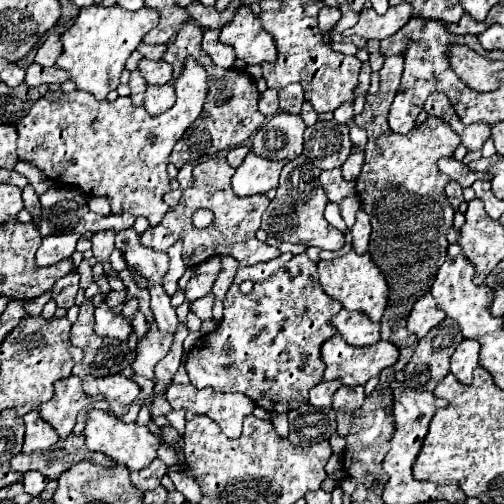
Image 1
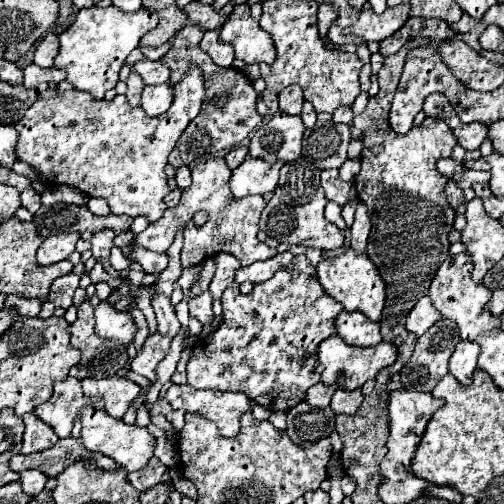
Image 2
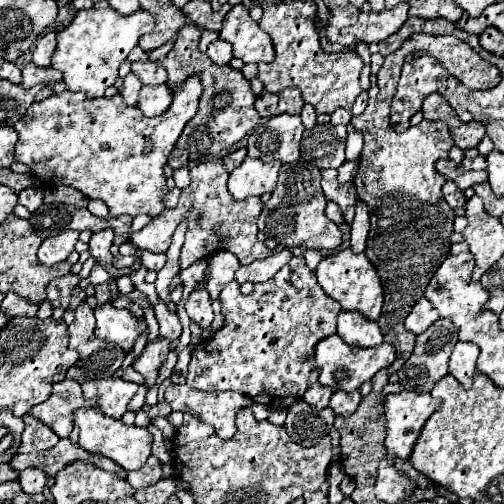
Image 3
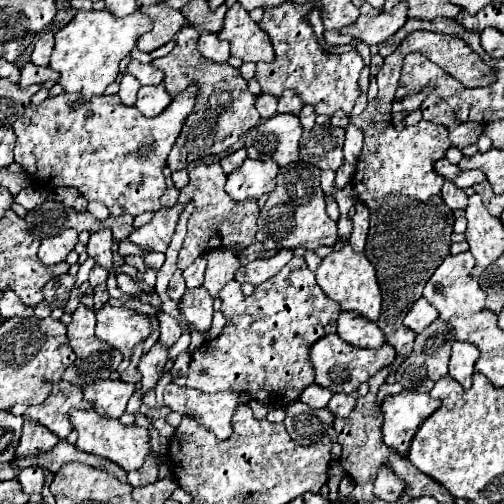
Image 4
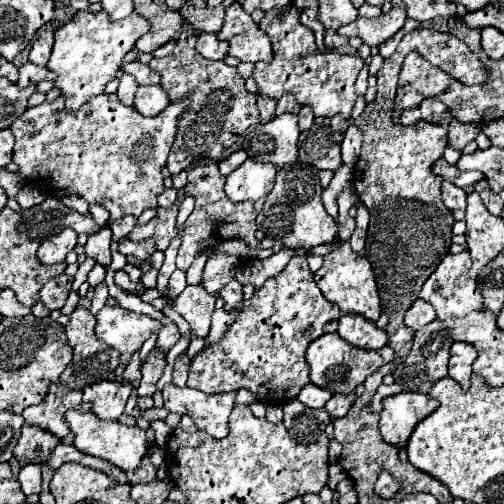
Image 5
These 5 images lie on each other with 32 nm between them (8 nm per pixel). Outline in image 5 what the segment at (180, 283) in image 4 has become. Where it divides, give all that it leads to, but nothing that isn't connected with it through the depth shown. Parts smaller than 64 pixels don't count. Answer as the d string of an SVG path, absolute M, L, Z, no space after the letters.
M176 270L168 282L168 298L176 298L186 288L186 274L182 270Z

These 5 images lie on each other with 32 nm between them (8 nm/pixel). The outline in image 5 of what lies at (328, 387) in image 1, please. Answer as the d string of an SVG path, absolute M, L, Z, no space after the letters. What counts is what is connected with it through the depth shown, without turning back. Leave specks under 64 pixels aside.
M308 384L300 390L298 394L298 400L310 408L324 408L324 404L332 398L332 392L324 390L324 388L318 388L314 384Z

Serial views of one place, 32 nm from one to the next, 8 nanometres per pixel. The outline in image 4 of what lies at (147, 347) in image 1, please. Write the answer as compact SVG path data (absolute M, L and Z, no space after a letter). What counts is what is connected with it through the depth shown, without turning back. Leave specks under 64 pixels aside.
M156 342L148 352L144 352L144 356L138 362L138 372L142 374L142 390L144 394L150 392L156 382L162 376L162 368L168 360L168 346Z

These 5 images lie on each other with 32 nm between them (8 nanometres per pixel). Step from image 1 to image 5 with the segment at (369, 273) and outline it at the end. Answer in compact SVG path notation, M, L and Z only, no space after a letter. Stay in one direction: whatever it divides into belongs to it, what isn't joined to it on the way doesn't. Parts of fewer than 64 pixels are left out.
M348 242L340 244L334 252L324 256L324 264L316 270L314 278L316 278L316 284L322 290L322 294L330 302L338 304L342 312L362 314L364 318L368 318L372 322L378 320L378 316L380 316L380 294L378 294L372 264L368 262L368 258L362 252L360 254L352 252Z

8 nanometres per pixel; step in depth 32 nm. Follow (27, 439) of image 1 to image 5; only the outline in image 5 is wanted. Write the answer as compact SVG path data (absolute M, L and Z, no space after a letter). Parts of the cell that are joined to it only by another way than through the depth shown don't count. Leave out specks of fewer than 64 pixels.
M22 426L22 436L14 448L14 458L24 462L24 460L38 460L44 456L50 456L50 452L54 450L54 446L60 440L50 434L48 430L42 430L38 426Z

